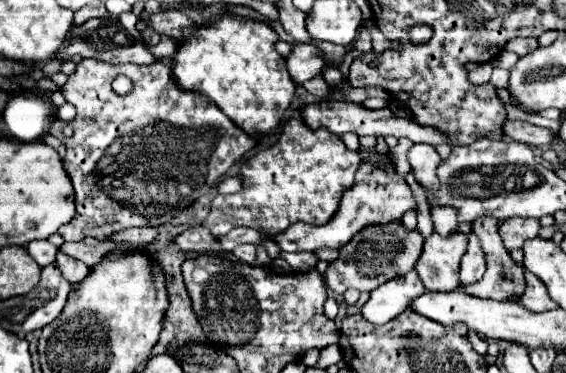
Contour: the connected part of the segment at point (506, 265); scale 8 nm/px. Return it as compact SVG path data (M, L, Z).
M476 219L476 223L472 223L472 231L478 235L480 239L480 247L486 255L486 273L484 277L474 283L474 285L460 285L460 291L478 299L494 299L494 301L510 301L512 297L522 297L524 289L526 289L526 279L524 279L524 267L516 265L510 259L510 253L506 251L500 235L498 235L498 221L496 219Z

